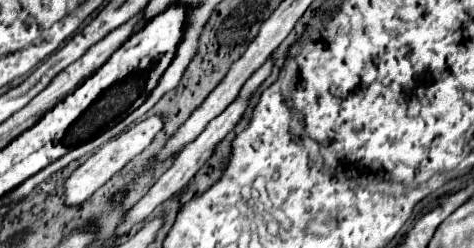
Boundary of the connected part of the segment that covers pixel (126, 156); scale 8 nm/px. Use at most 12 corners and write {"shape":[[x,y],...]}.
{"shape":[[151,115],[105,143],[65,181],[65,205],[89,199],[163,129]]}

